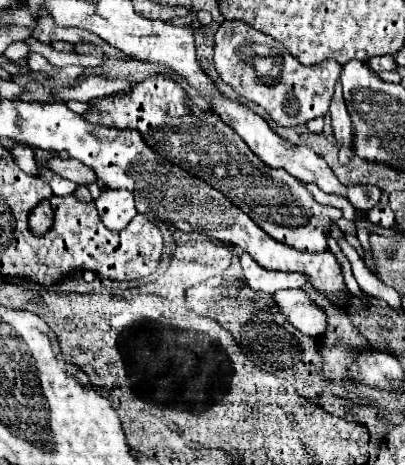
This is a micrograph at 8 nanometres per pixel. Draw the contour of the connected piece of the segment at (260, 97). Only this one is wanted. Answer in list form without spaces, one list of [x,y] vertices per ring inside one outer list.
[[[226,20],[220,24],[214,36],[214,68],[218,76],[240,94],[242,100],[250,100],[264,108],[280,126],[298,126],[312,118],[324,116],[334,94],[334,84],[342,74],[342,66],[334,64],[334,60],[302,66],[272,36],[262,34],[240,20]]]

